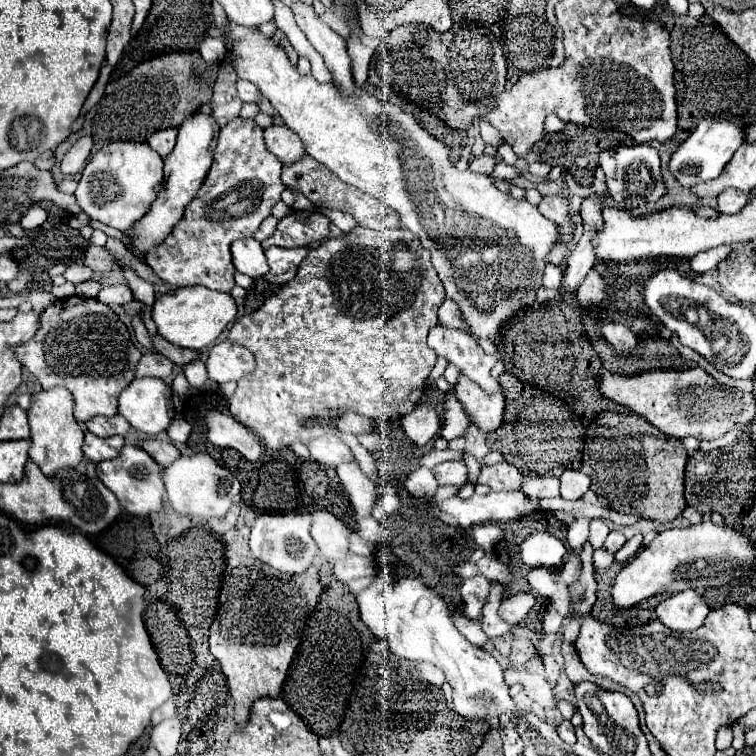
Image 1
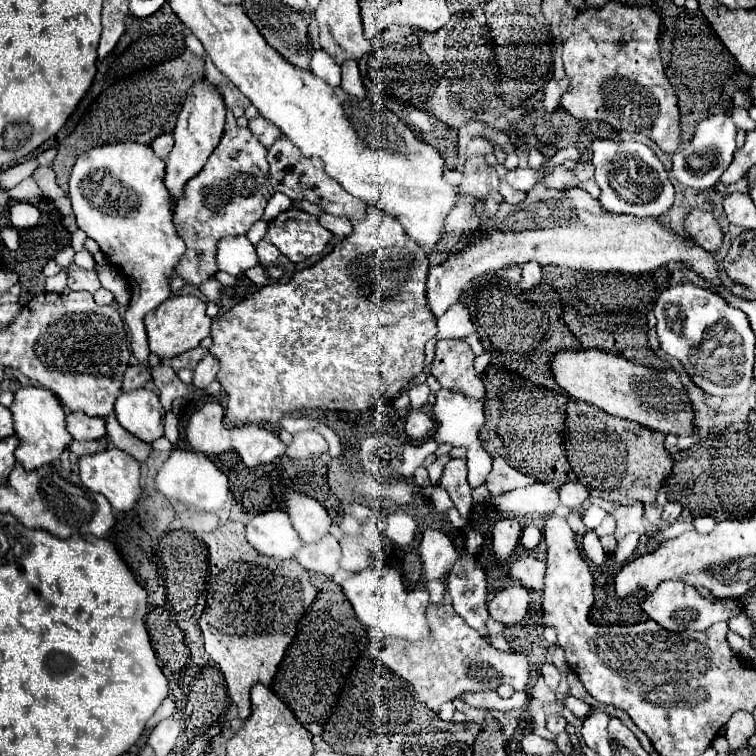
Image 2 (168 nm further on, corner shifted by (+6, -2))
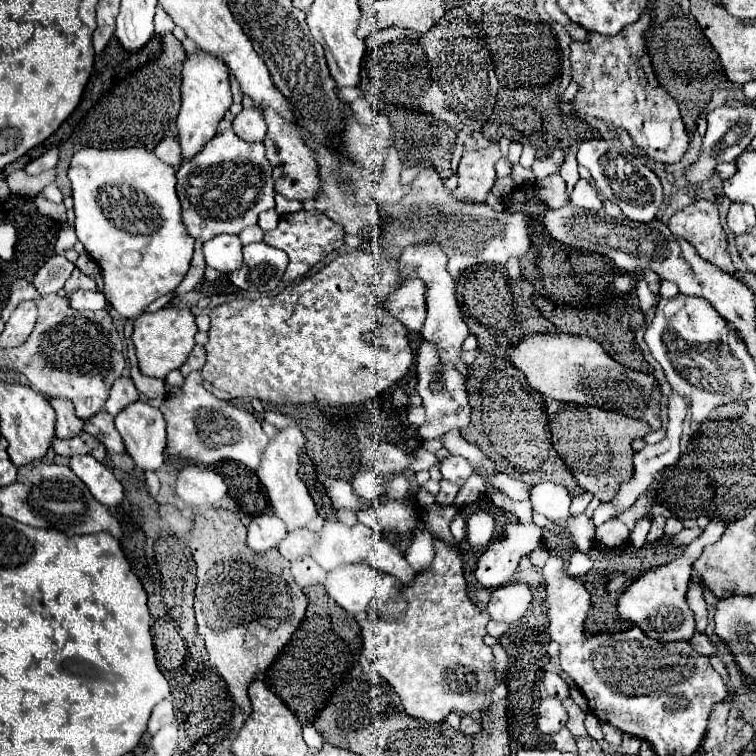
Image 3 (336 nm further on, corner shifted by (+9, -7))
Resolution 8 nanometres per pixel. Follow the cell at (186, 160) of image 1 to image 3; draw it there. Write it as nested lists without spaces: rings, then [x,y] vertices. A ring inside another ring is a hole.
[[[195,50],[193,54],[187,54],[183,68],[181,68],[181,110],[177,116],[177,130],[179,130],[179,144],[181,144],[181,156],[193,158],[201,146],[209,142],[209,138],[215,136],[217,124],[233,104],[231,88],[229,88],[229,68],[211,54],[205,54],[203,50]]]

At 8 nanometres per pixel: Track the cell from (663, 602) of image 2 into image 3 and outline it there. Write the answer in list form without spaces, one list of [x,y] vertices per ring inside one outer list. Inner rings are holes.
[[[713,520],[703,534],[693,540],[685,552],[681,554],[681,558],[677,558],[671,564],[653,568],[649,572],[645,572],[641,578],[637,578],[617,600],[617,612],[623,620],[633,622],[635,626],[639,626],[643,630],[645,636],[659,640],[659,642],[677,642],[677,640],[691,640],[691,636],[695,634],[695,620],[693,620],[693,612],[687,606],[685,600],[685,592],[687,592],[687,582],[691,578],[691,564],[701,556],[705,544],[713,544],[721,538],[721,534],[725,532],[727,524],[721,520]]]

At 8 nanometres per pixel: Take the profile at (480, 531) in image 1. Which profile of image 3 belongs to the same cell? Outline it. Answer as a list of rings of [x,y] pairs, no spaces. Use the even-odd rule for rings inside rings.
[[[455,454],[447,456],[445,460],[441,460],[439,462],[439,470],[441,470],[441,474],[443,474],[445,480],[455,482],[459,486],[463,486],[465,480],[473,474],[473,468],[471,468],[469,460],[463,458],[463,456],[455,456]]]

